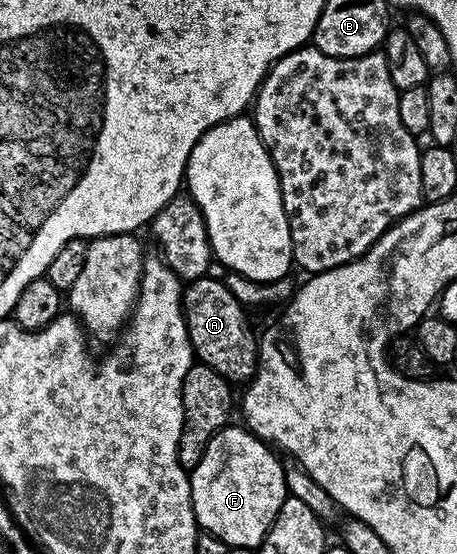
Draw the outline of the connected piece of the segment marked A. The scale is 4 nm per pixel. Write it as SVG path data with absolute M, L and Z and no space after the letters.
M222 277L192 278L183 292L183 313L187 316L187 331L194 357L200 363L217 372L232 384L246 384L255 376L259 343L257 334L251 331L248 311L229 292Z

